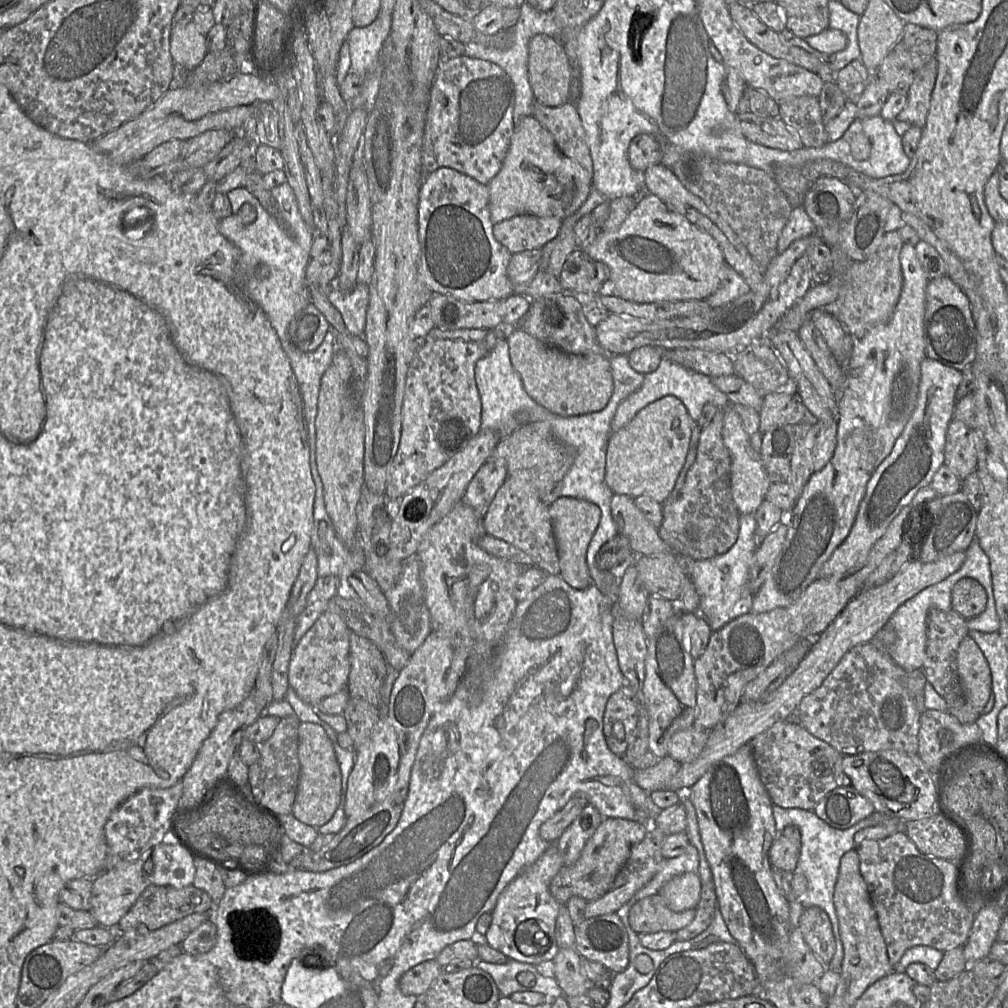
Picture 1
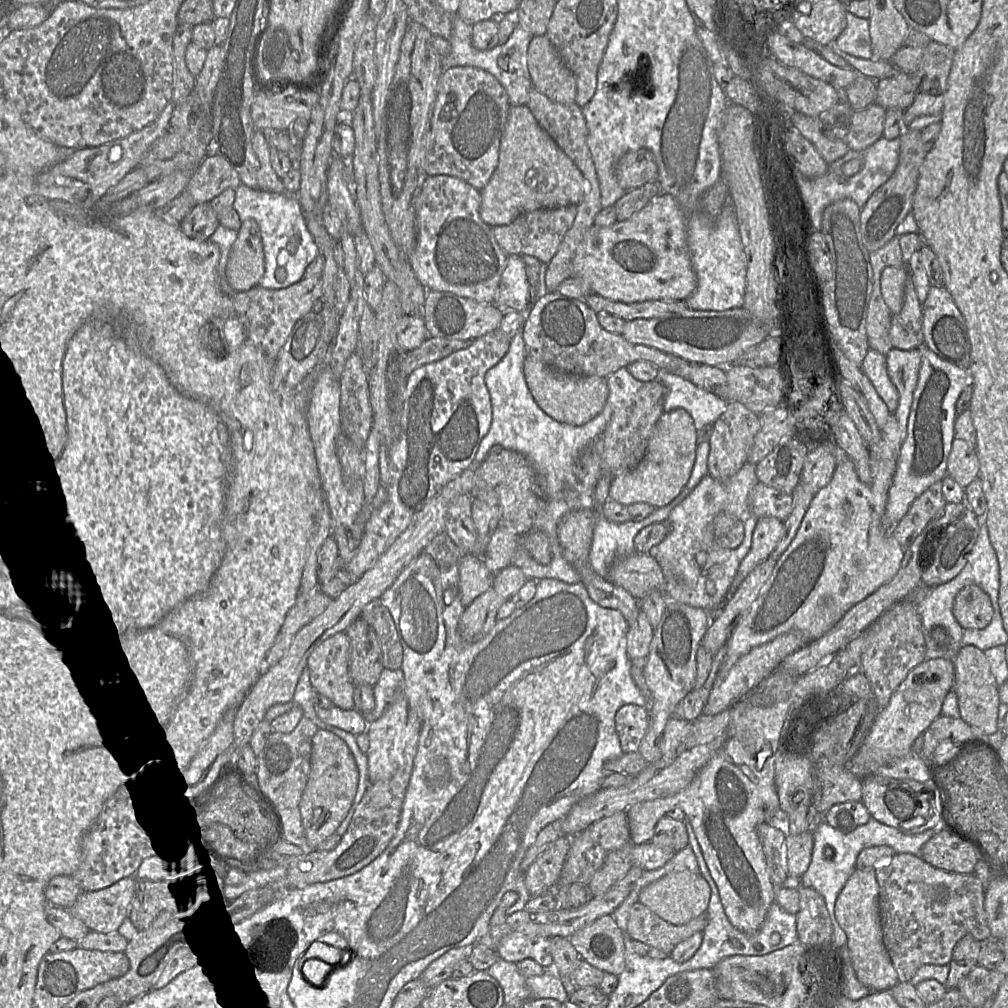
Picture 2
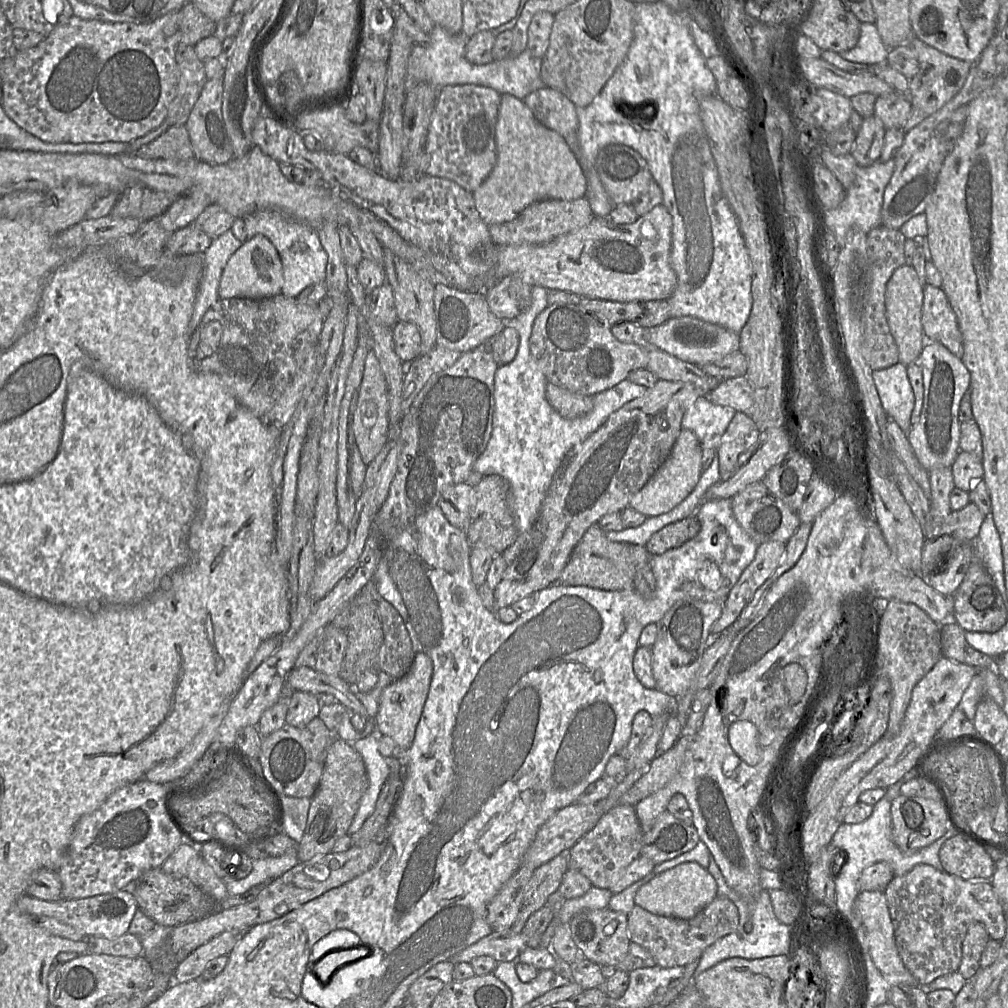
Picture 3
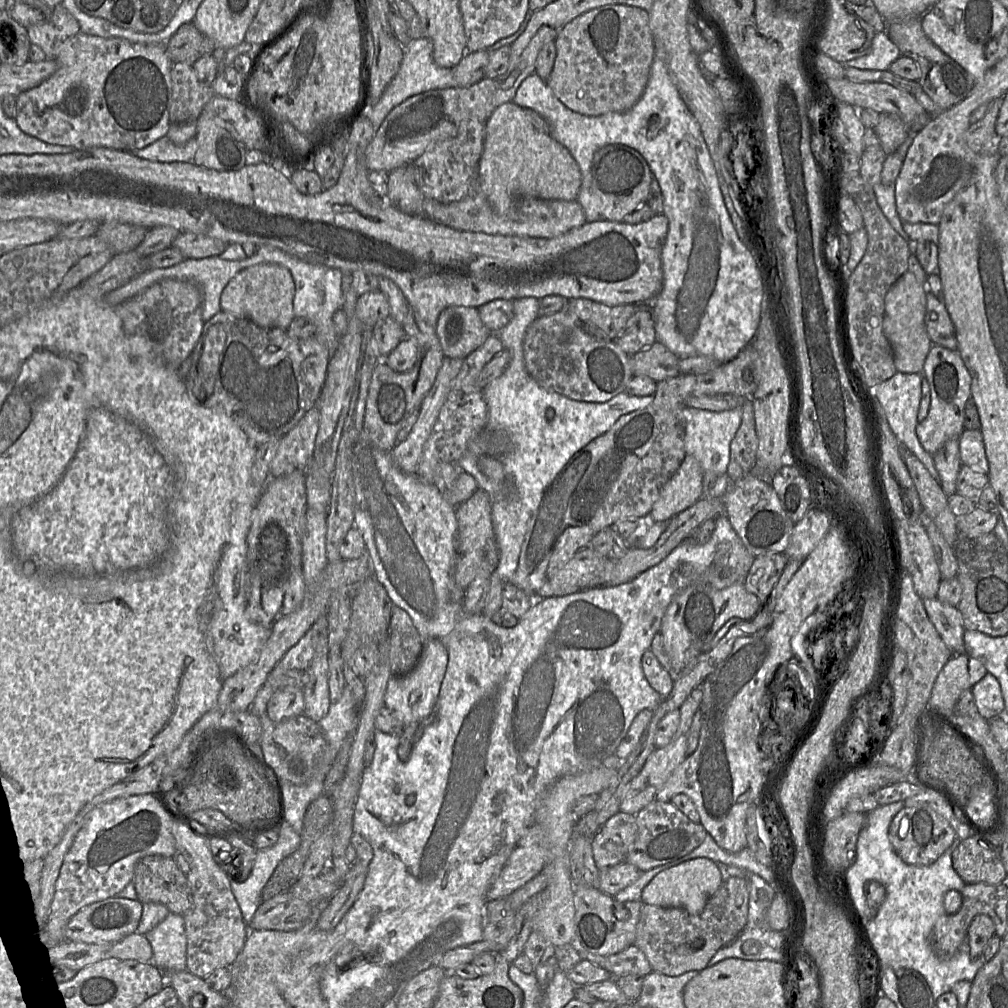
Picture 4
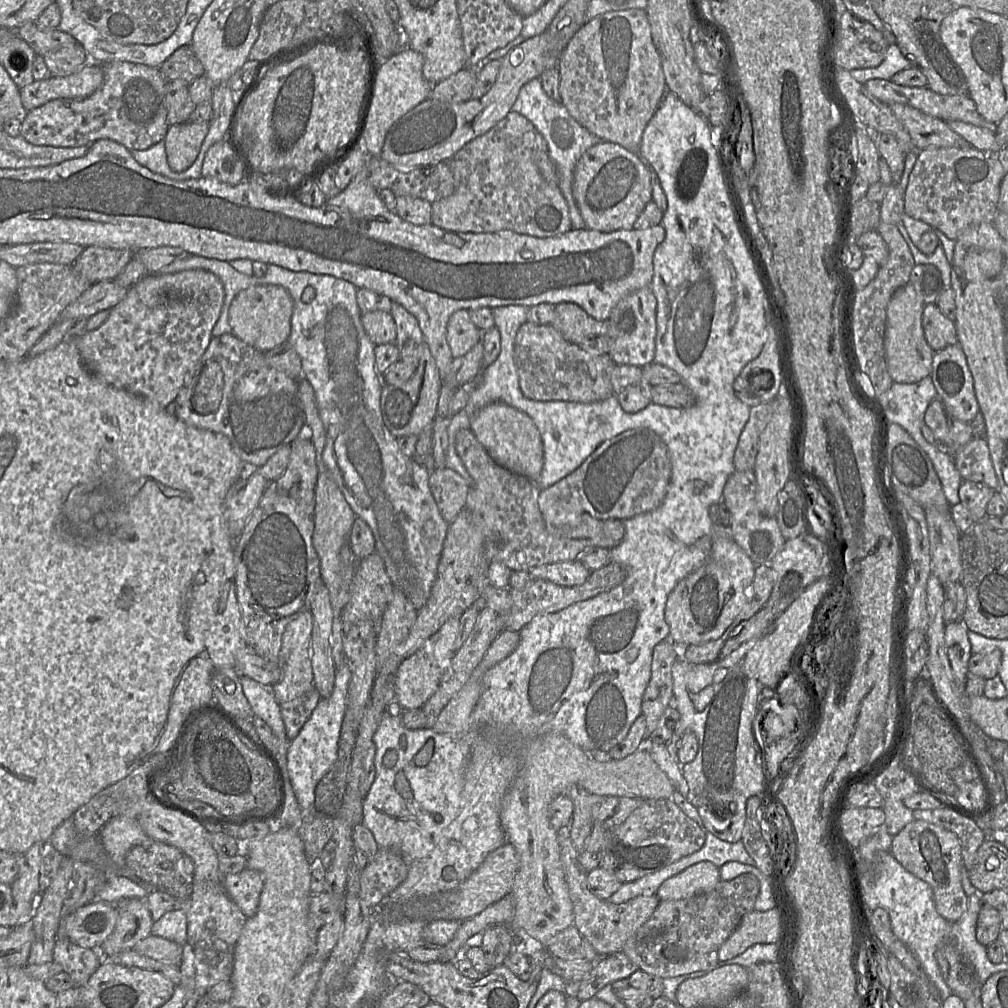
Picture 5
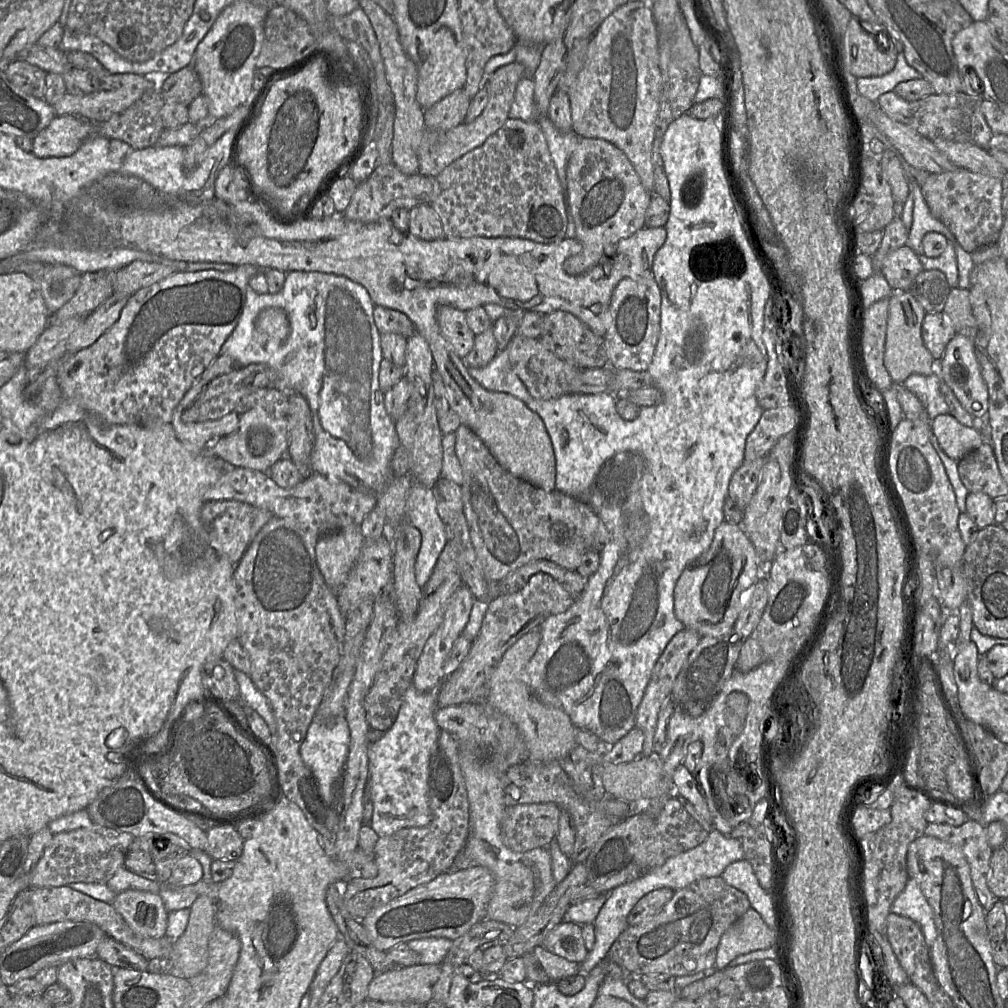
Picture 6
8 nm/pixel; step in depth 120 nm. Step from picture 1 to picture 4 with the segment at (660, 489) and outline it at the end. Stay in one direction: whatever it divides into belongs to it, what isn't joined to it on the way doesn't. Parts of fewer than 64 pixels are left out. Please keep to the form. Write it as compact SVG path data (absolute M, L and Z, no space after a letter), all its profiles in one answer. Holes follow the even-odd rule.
M686 455L680 467L661 488L648 521L668 522L702 498L704 471L699 462Z

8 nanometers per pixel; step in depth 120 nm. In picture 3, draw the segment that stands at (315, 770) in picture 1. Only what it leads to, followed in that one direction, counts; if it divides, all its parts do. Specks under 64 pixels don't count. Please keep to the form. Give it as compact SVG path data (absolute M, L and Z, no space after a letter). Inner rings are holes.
M338 738L329 748L320 785L311 799L306 830L298 847L298 862L332 852L336 841L348 832L368 784L361 755L352 743Z

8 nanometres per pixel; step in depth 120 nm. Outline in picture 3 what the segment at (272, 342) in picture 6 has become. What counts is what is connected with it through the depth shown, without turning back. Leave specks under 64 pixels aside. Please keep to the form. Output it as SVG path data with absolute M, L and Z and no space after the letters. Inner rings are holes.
M255 235L242 242L225 265L219 283L219 298L269 298L281 294L283 284L283 267L277 250L265 236Z

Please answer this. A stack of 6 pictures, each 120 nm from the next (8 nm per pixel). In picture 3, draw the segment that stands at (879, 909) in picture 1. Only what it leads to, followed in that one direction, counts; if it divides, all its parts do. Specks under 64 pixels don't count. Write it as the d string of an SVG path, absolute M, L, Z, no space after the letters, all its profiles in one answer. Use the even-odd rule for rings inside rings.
M918 864L908 873L894 876L884 892L899 955L919 986L958 971L962 959L962 943L970 924L982 923L992 940L1001 941L1005 937L1005 907L995 894L990 880L964 880L931 865Z

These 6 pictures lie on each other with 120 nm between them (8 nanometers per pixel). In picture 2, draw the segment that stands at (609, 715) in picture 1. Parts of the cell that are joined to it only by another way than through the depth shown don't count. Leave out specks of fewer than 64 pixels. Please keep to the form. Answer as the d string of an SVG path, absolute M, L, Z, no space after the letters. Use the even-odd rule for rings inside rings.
M626 704L615 715L615 729L624 754L639 751L650 727L649 709L636 704Z

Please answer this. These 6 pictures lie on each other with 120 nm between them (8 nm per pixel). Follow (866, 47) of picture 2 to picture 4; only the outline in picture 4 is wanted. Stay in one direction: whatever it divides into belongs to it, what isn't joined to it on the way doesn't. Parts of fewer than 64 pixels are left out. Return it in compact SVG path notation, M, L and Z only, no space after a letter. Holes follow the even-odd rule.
M876 32L868 54L843 63L864 70L888 70L890 65L902 55L887 32Z

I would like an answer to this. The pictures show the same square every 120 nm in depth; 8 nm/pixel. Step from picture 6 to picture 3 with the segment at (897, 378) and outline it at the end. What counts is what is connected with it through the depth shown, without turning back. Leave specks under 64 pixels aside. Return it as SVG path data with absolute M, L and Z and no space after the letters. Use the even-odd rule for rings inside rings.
M903 264L897 268L886 284L885 309L890 332L898 348L899 362L908 366L917 362L926 343L921 325L923 290L912 266Z

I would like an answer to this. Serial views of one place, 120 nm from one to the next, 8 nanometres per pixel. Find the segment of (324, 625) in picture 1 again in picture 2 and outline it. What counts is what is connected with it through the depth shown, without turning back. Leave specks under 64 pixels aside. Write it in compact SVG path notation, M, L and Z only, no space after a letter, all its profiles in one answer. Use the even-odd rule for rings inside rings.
M339 632L322 641L309 655L306 670L310 684L319 694L331 700L334 706L344 710L354 709L354 684L349 675L350 638Z

